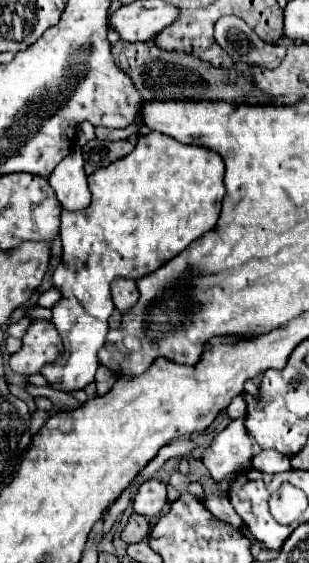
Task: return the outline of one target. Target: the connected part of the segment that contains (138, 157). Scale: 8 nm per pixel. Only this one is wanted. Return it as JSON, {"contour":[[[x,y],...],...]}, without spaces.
{"contour":[[[163,133],[141,135],[133,153],[95,171],[89,177],[89,189],[93,193],[91,205],[87,211],[63,211],[61,213],[61,243],[63,243],[63,263],[53,273],[53,285],[61,291],[61,301],[51,309],[53,323],[63,339],[63,355],[41,369],[41,375],[47,379],[47,385],[69,393],[85,389],[95,379],[99,367],[97,351],[105,343],[109,331],[107,319],[113,313],[111,301],[111,281],[117,277],[141,279],[147,273],[157,271],[163,263],[179,255],[195,239],[215,227],[221,201],[225,197],[223,187],[225,163],[223,159],[205,145],[185,145]]]}

